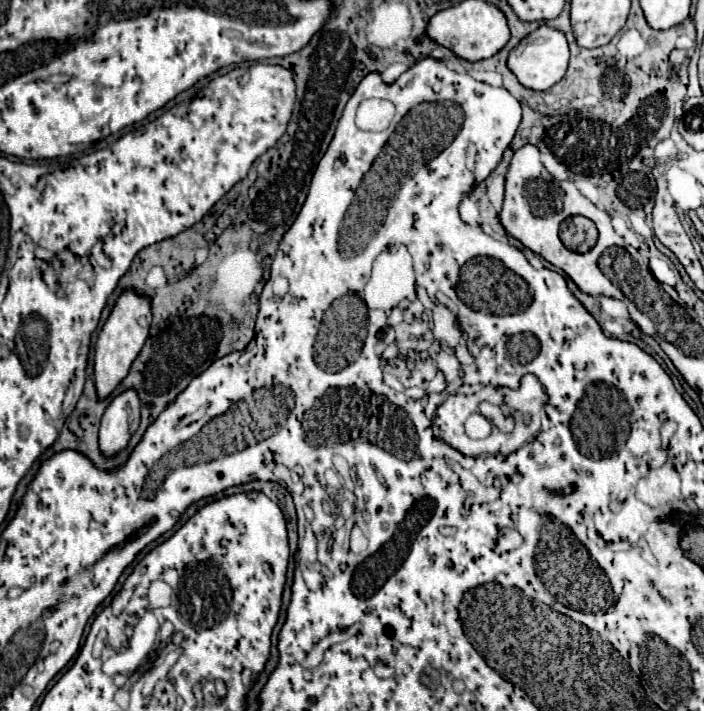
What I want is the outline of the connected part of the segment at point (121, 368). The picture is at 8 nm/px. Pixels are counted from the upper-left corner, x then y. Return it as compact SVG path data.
M134 289L122 291L122 295L116 299L116 305L114 305L110 317L106 319L106 323L98 335L98 341L96 341L94 379L96 379L96 391L98 391L100 399L106 399L124 379L124 375L128 375L132 361L136 359L136 355L140 353L140 349L148 337L150 321L152 321L150 299L146 295L138 295Z

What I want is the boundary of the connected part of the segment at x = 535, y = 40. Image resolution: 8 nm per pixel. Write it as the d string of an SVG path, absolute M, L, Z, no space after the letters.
M540 25L534 33L530 33L526 39L522 39L508 55L508 69L516 75L516 79L532 91L548 91L552 85L556 85L568 67L568 43L564 33L550 29L546 25Z

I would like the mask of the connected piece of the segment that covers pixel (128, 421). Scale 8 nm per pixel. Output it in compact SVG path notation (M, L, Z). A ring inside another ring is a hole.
M126 389L116 395L102 415L100 425L100 449L104 455L112 457L122 451L130 437L136 433L140 423L140 399L136 389Z

